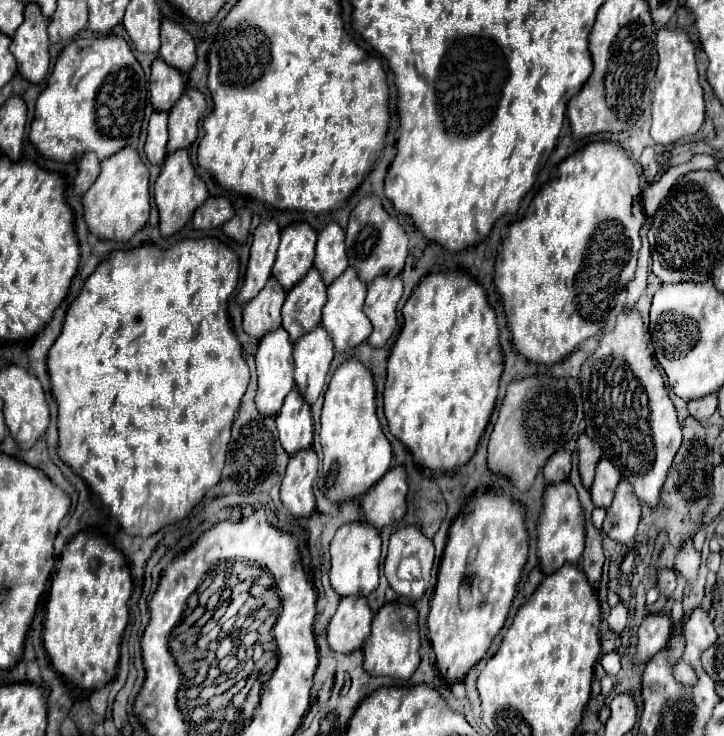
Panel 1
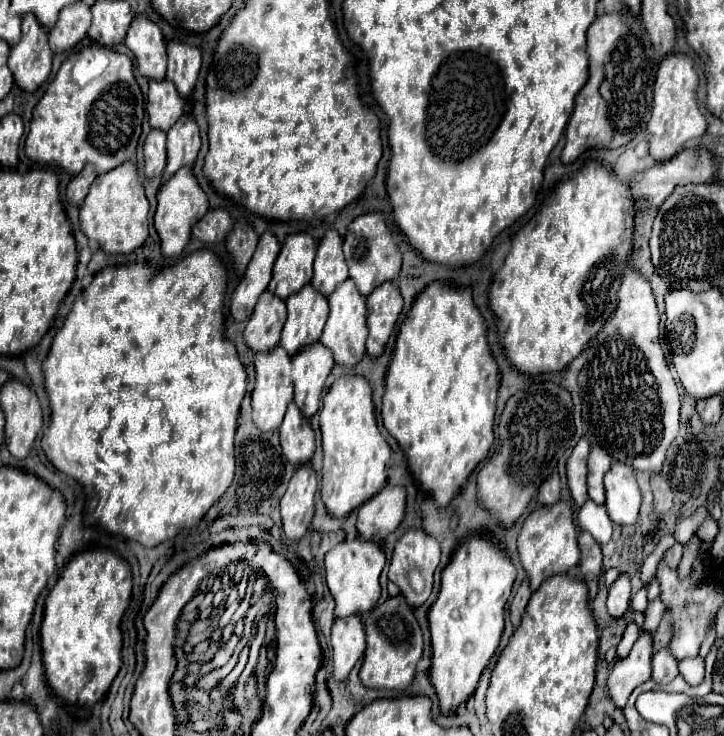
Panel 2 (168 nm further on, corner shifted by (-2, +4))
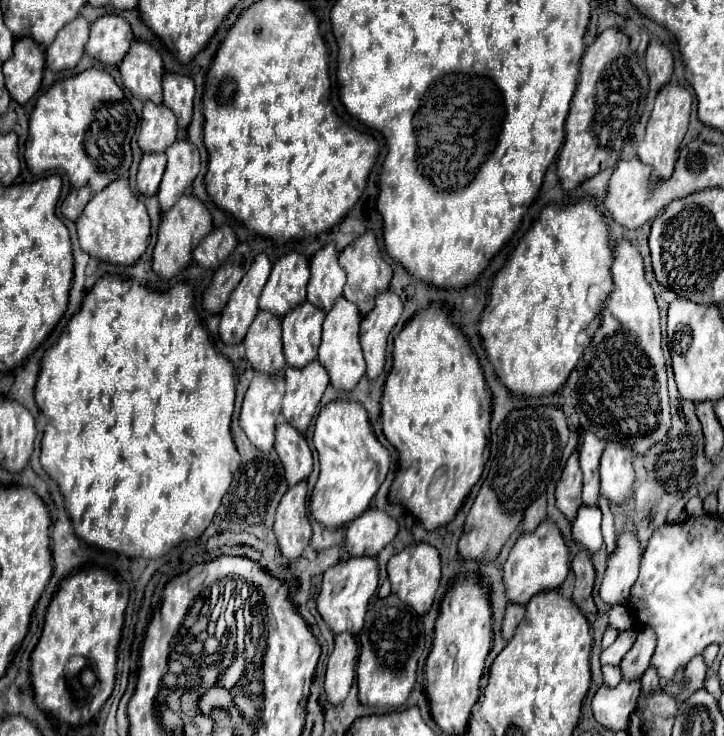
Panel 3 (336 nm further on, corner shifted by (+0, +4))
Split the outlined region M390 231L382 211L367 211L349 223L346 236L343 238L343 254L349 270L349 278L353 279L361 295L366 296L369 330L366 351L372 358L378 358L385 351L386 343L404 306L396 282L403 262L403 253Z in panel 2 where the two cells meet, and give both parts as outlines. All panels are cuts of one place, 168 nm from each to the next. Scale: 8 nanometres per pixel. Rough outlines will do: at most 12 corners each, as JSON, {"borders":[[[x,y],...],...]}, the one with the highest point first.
{"borders":[[[382,211],[347,226],[343,254],[362,296],[396,281],[403,253]],[[397,282],[366,296],[366,351],[378,358],[404,306]]]}

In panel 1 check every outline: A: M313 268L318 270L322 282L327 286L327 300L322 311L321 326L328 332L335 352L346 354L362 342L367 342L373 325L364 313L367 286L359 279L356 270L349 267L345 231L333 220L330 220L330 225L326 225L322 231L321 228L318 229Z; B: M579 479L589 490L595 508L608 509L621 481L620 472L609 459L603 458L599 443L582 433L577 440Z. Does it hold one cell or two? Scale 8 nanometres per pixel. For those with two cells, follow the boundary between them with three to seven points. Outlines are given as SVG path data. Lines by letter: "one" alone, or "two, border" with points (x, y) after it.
A: two, border (348, 265), (338, 276), (327, 286)
B: two, border (602, 458), (595, 466), (589, 489)

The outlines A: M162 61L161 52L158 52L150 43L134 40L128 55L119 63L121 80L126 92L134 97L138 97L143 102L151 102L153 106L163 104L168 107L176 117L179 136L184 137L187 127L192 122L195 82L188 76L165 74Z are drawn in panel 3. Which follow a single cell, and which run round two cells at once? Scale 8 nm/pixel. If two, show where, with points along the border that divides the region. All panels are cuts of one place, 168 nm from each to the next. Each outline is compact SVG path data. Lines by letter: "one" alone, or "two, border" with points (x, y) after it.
A: two, border (164, 73), (161, 82), (163, 103)

